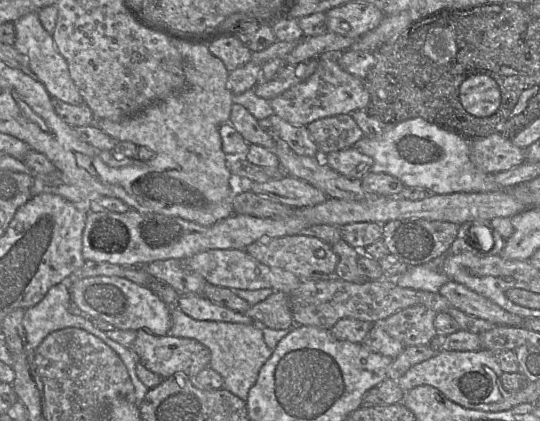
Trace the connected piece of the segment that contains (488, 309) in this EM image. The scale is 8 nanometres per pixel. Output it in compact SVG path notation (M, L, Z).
M449 280L441 286L439 294L455 308L468 315L487 320L495 326L522 326L524 318L504 310L486 297L455 281Z

